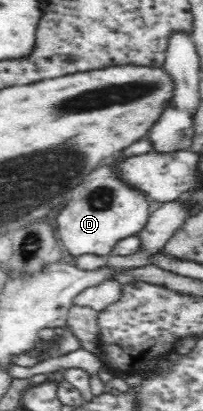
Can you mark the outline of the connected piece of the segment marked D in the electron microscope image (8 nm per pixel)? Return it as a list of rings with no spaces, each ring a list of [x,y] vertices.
[[[104,165],[90,175],[82,179],[80,185],[76,185],[74,190],[70,191],[70,198],[65,202],[54,223],[54,229],[65,256],[71,261],[74,258],[80,258],[81,255],[92,254],[103,258],[110,255],[117,241],[130,236],[136,236],[147,224],[150,215],[150,209],[146,196],[140,191],[131,190],[131,187],[124,186],[124,183],[114,179],[110,175],[110,165]]]

